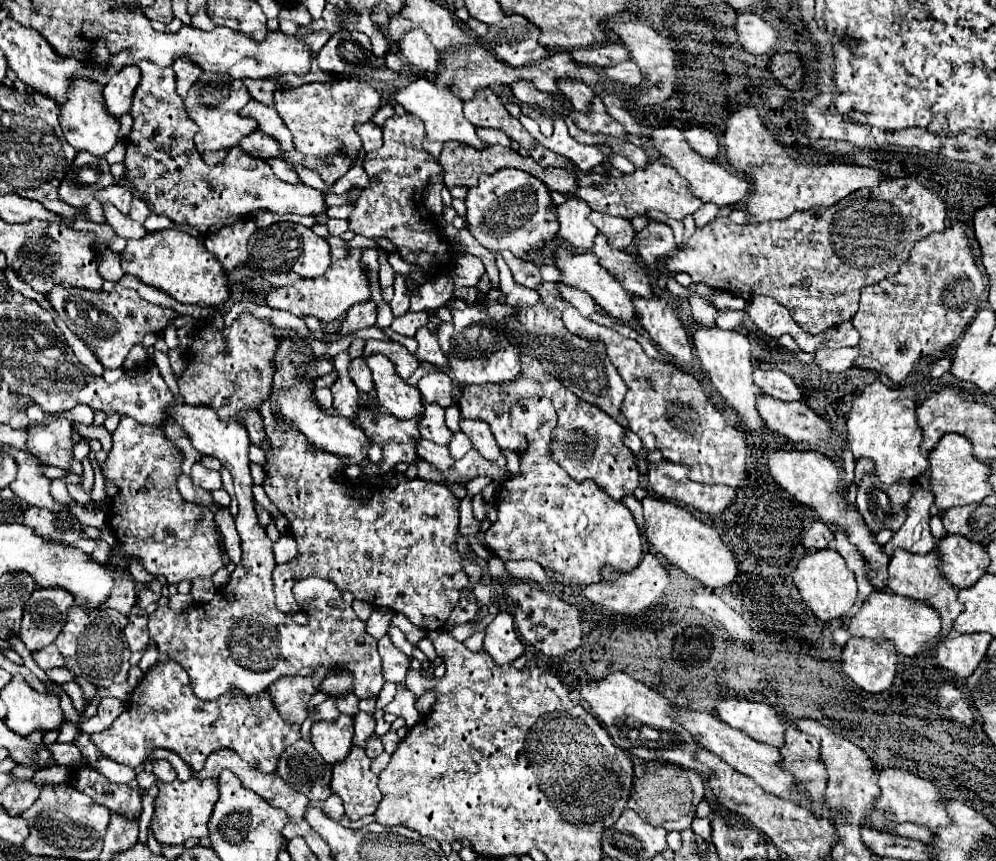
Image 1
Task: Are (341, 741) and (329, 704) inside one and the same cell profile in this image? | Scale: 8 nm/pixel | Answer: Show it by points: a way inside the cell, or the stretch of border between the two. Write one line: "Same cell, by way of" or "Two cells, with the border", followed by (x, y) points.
Two cells, with the border (317, 720), (326, 720), (330, 723), (333, 723), (338, 720), (338, 717), (340, 717), (341, 714)

